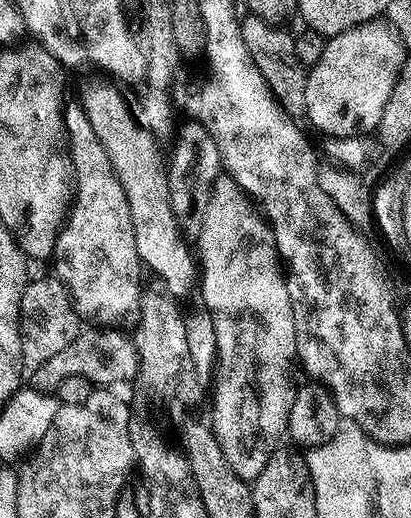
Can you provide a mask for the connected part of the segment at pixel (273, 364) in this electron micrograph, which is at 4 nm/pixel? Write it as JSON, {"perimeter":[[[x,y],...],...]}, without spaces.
{"perimeter":[[[221,174],[211,183],[211,192],[207,195],[205,203],[202,205],[203,221],[199,224],[199,252],[197,248],[197,272],[198,287],[203,287],[203,304],[211,311],[211,328],[215,331],[215,345],[213,351],[217,361],[213,369],[213,383],[215,389],[210,389],[209,400],[211,396],[211,420],[209,419],[209,427],[211,433],[215,435],[217,446],[221,448],[223,461],[226,462],[227,468],[233,474],[239,476],[244,482],[253,482],[261,474],[261,470],[265,470],[265,462],[269,462],[269,458],[277,450],[279,439],[284,439],[287,432],[287,419],[289,418],[289,410],[291,403],[295,400],[296,389],[291,389],[291,363],[296,363],[295,354],[295,323],[293,322],[293,310],[291,309],[291,299],[287,293],[287,282],[284,273],[281,271],[281,261],[279,251],[275,245],[275,235],[271,233],[271,226],[263,219],[262,215],[257,211],[256,205],[251,197],[246,196],[241,190],[241,186],[237,186],[237,182],[233,182],[233,178],[226,174]]]}

